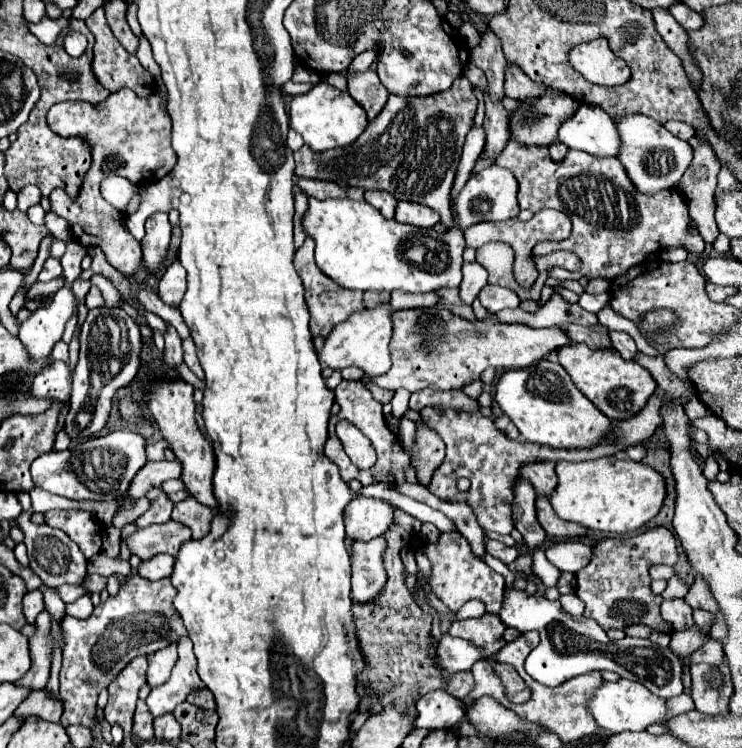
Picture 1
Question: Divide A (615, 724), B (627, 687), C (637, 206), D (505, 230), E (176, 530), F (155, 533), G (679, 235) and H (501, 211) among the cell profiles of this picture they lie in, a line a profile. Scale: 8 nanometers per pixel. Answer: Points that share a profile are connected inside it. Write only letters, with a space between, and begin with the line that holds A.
A B
C G
D
E F
H

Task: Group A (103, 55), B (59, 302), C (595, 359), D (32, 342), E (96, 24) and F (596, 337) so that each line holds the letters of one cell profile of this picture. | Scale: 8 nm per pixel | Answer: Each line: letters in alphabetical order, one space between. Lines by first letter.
A E
B D
C
F

